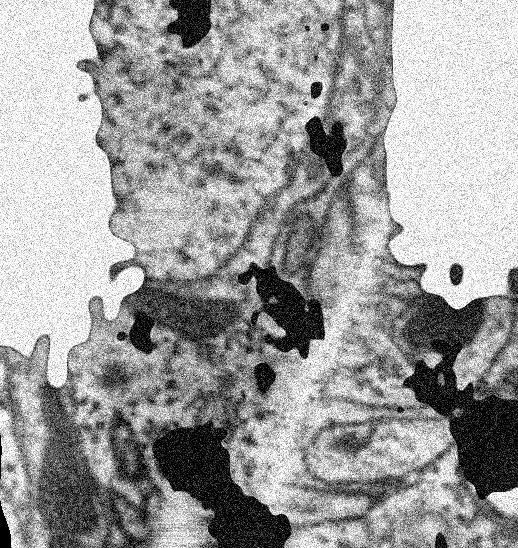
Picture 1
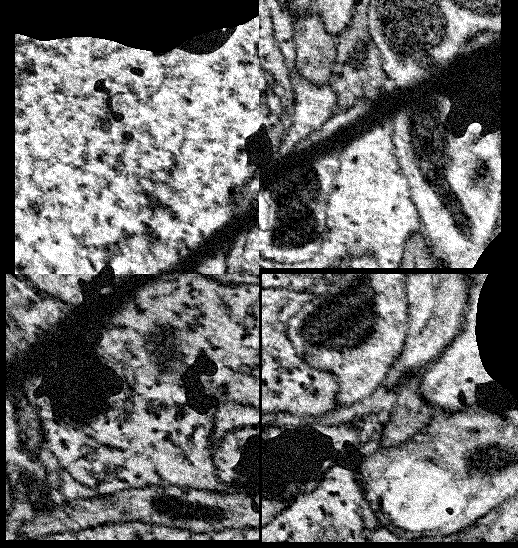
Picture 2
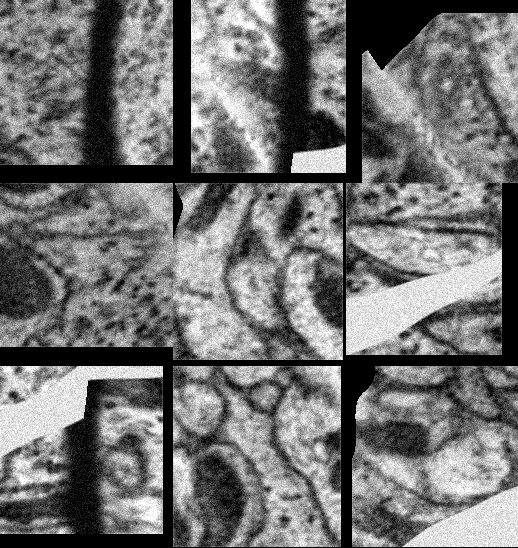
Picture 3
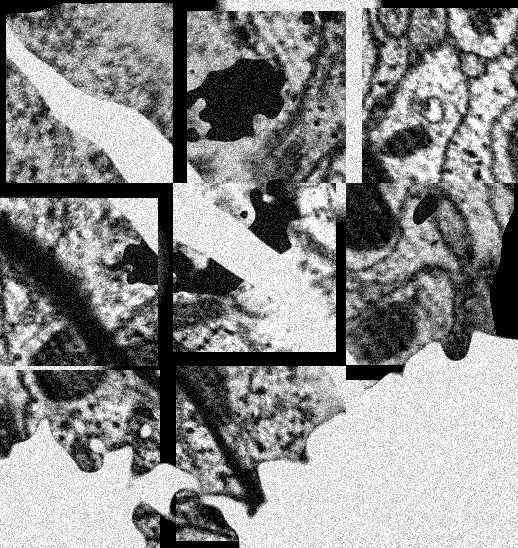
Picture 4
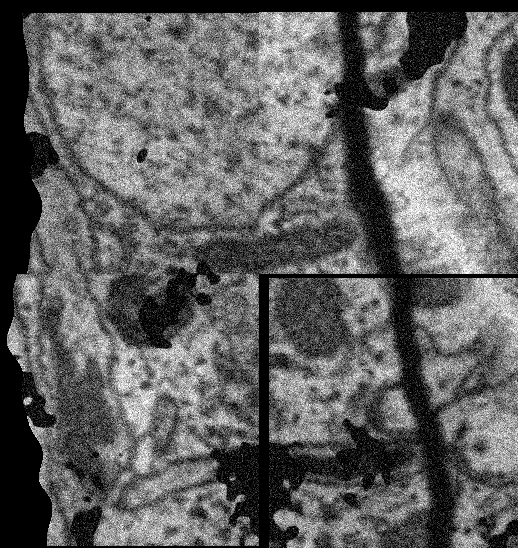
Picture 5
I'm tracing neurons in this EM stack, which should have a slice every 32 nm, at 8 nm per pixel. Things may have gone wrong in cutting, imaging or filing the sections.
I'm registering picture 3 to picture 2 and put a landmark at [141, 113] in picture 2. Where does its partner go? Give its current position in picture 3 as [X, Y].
[64, 24]

